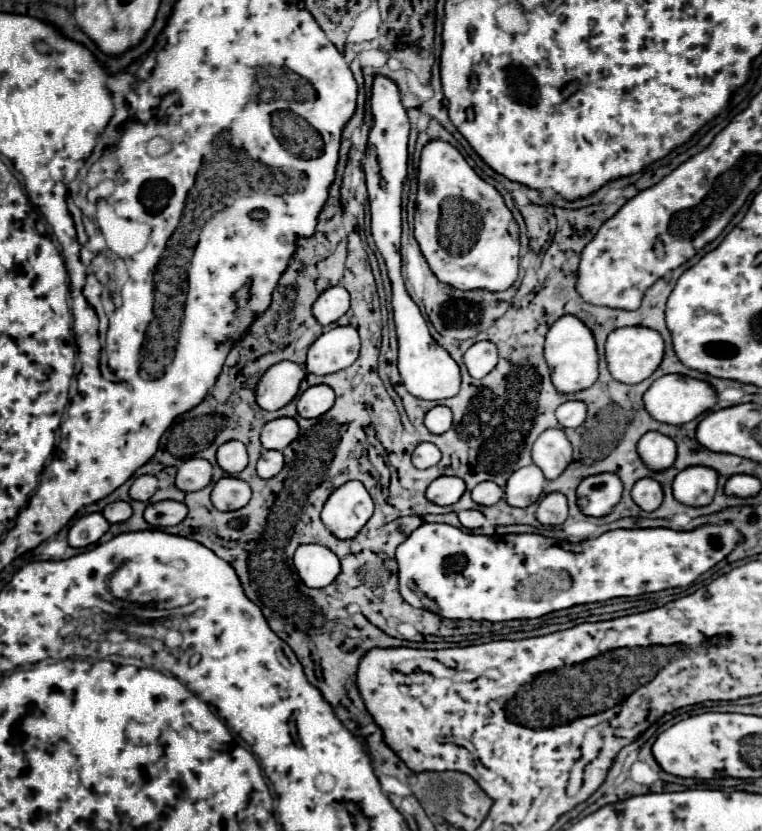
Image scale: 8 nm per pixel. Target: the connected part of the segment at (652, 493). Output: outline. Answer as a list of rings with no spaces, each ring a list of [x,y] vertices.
[[[641,478],[639,482],[635,482],[631,496],[639,504],[639,508],[645,512],[653,512],[663,502],[663,490],[659,482],[653,478]]]

